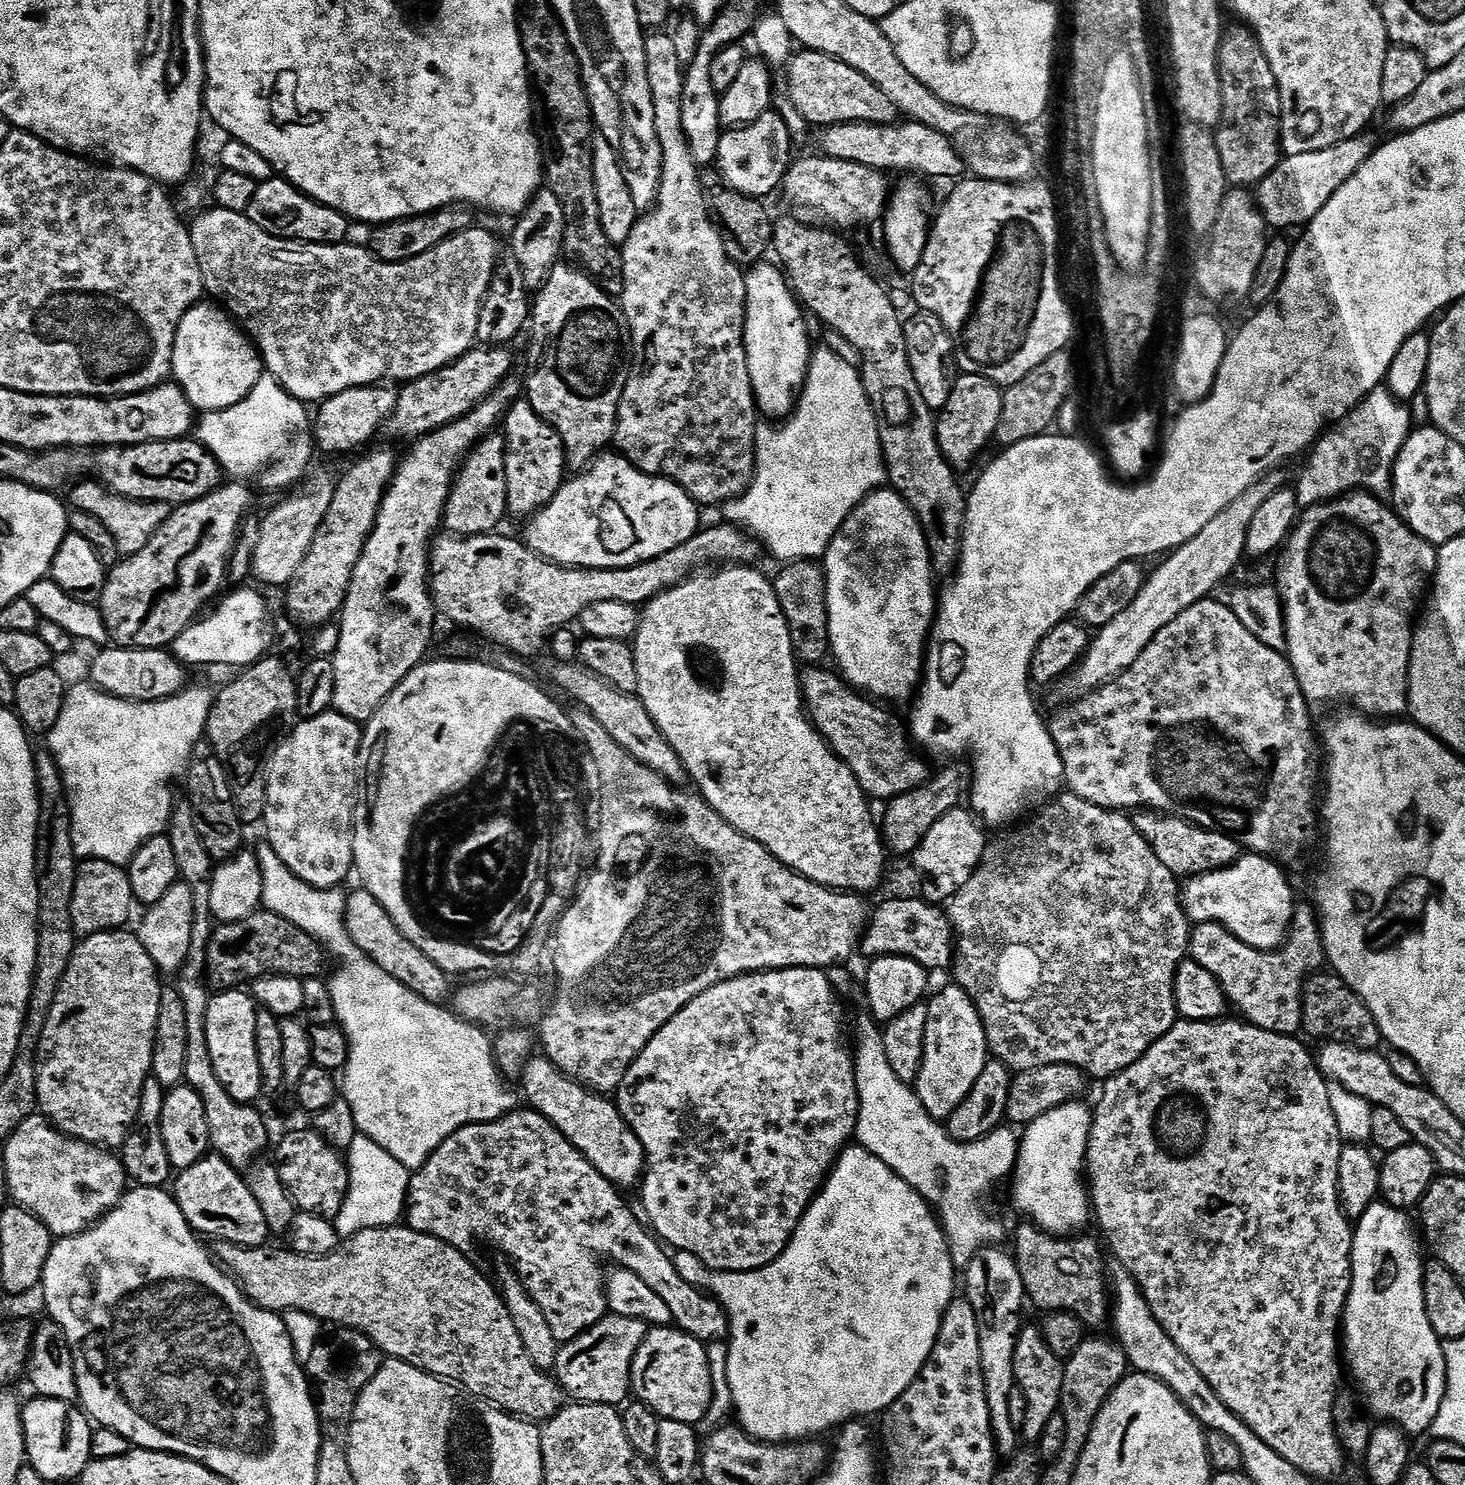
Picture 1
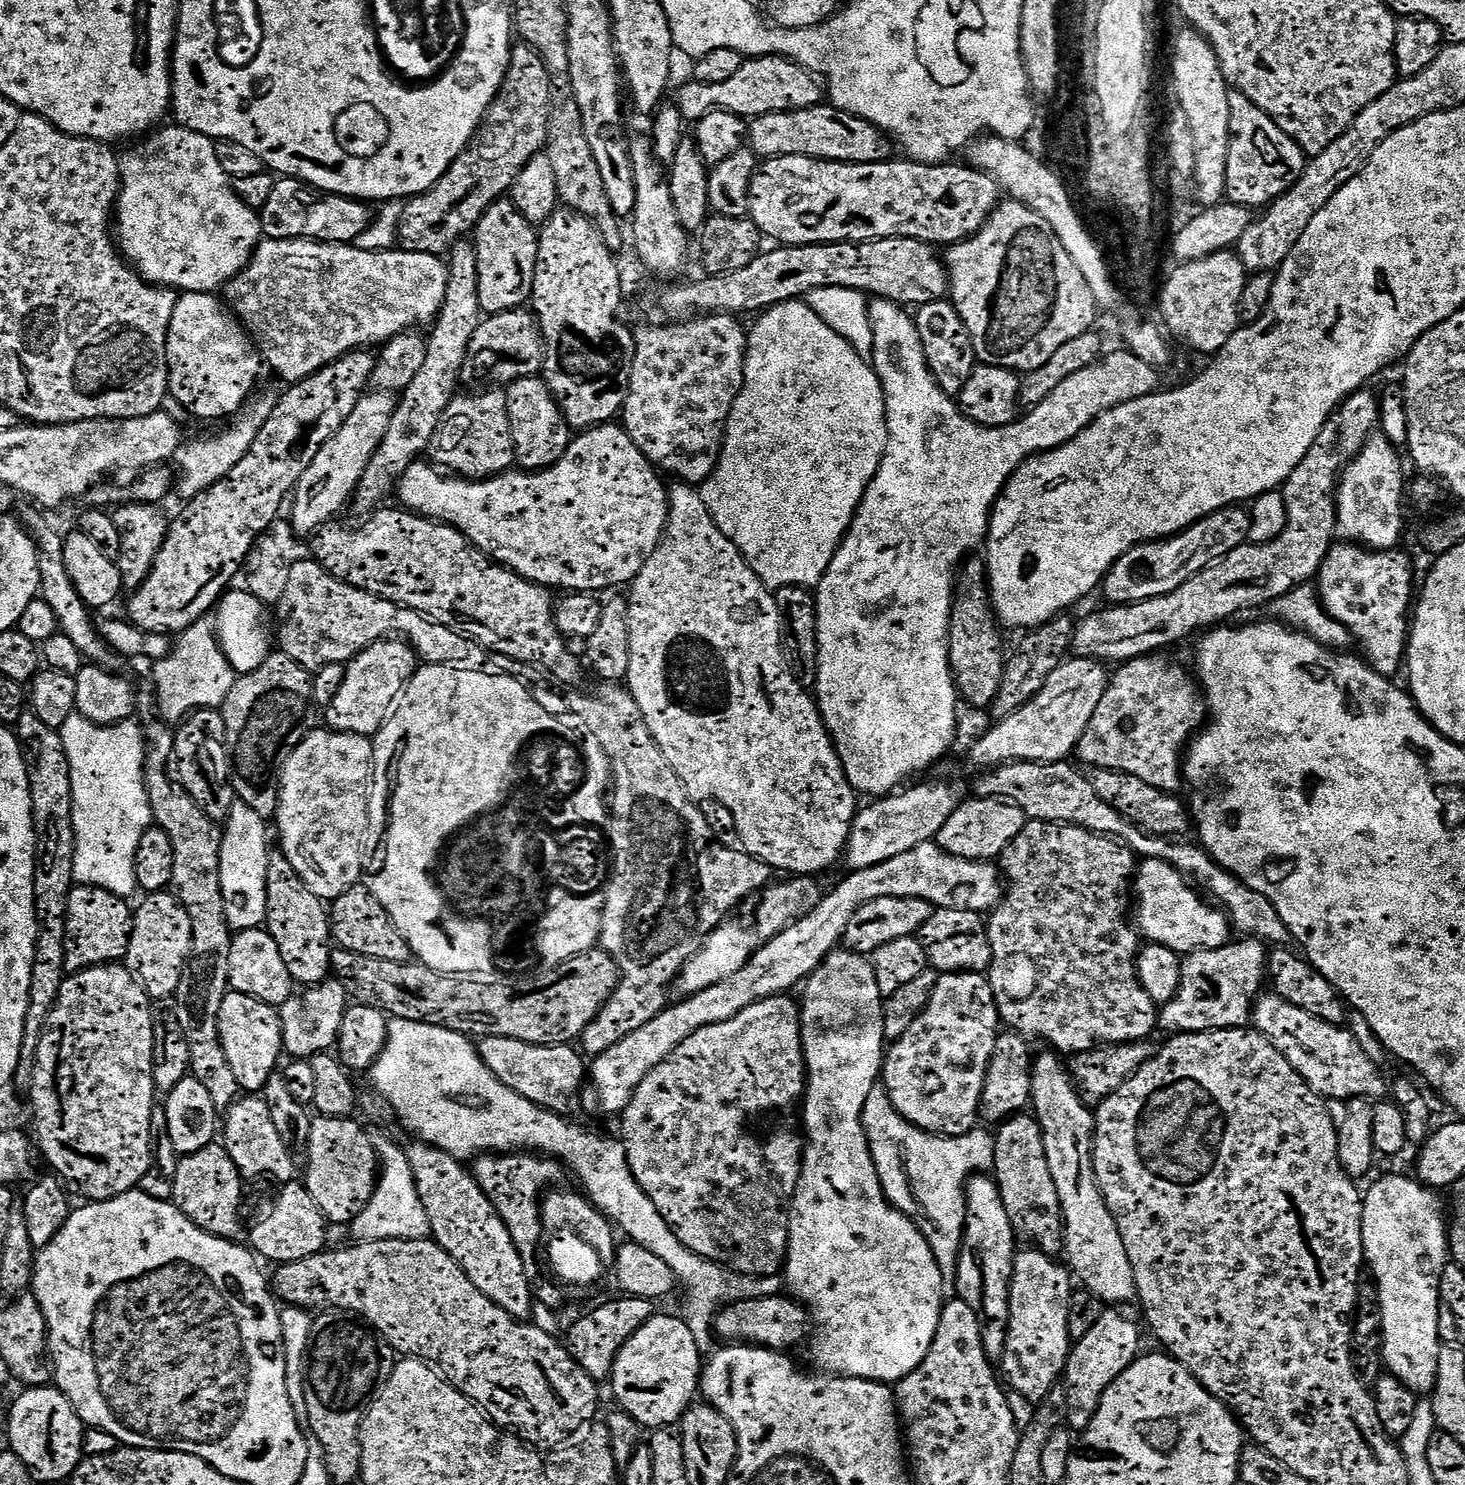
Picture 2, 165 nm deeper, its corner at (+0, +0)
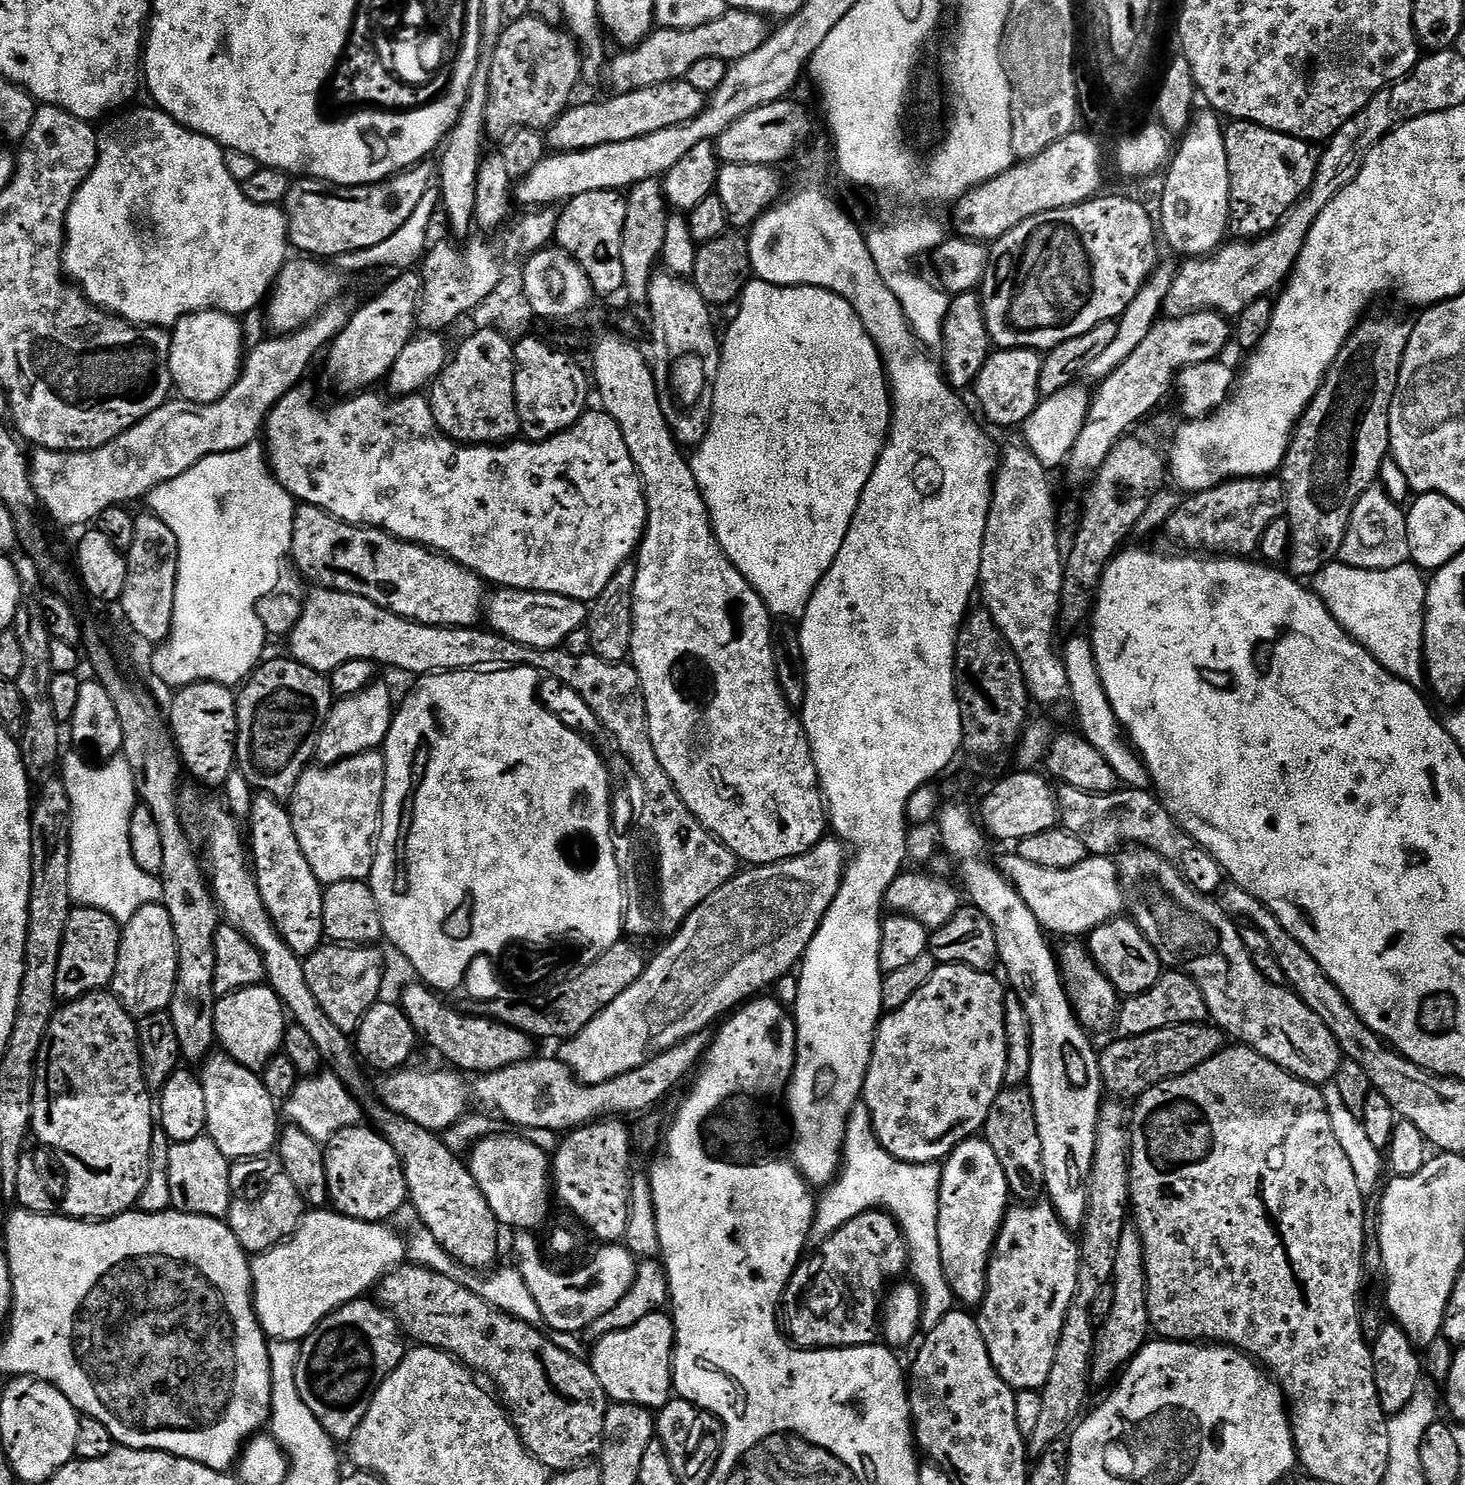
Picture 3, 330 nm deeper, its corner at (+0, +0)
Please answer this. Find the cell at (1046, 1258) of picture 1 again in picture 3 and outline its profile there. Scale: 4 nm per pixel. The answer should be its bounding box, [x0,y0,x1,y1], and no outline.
[982,1086,1044,1202]

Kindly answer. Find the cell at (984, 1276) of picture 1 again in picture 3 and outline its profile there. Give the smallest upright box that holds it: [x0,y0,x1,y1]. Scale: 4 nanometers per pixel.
[938,1138,1010,1285]

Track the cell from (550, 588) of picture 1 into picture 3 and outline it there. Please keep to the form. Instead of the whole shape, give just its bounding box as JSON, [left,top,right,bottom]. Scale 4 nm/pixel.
[290,504,485,628]

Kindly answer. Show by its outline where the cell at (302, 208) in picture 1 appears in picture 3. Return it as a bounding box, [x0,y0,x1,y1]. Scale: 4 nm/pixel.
[282,162,434,258]

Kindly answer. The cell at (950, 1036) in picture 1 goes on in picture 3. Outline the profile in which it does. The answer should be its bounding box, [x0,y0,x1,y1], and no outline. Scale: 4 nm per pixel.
[862,964,1008,1164]

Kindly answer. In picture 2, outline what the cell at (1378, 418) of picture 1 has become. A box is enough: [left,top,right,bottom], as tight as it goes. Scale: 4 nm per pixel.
[1337,433,1406,551]

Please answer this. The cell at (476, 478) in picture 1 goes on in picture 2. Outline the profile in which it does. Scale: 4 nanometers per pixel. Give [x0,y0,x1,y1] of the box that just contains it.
[426,390,516,480]

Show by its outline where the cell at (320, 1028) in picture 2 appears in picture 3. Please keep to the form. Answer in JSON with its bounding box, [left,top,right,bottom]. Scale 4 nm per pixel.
[304,942,384,1034]

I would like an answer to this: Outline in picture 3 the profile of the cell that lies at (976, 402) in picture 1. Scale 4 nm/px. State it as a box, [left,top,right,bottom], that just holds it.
[974,348,1044,428]

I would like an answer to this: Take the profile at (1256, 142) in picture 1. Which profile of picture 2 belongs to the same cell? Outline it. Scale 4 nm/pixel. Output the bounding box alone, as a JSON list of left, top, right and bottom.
[1226,90,1306,210]

